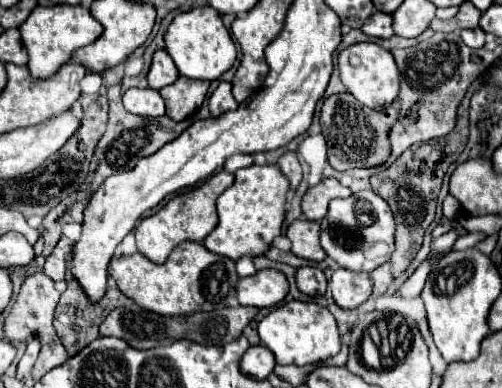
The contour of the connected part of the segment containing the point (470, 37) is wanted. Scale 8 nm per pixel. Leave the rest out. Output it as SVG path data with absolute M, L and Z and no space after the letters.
M476 27L476 29L464 29L464 31L462 31L462 41L464 41L468 47L472 47L472 49L482 47L482 45L484 45L484 39L486 39L486 33L484 33L480 27Z

